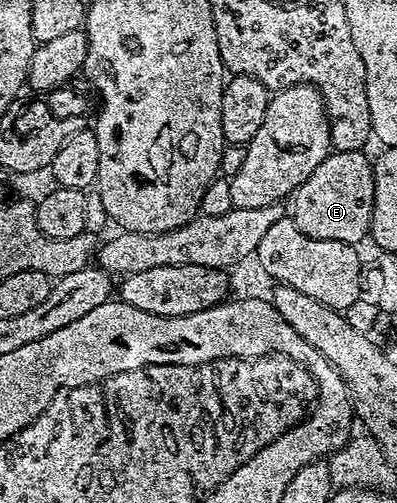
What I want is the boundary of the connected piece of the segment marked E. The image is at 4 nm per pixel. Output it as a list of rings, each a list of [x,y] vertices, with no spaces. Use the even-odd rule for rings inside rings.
[[[367,152],[336,153],[328,156],[287,198],[287,216],[307,237],[360,243],[369,236],[374,207],[374,175]]]

